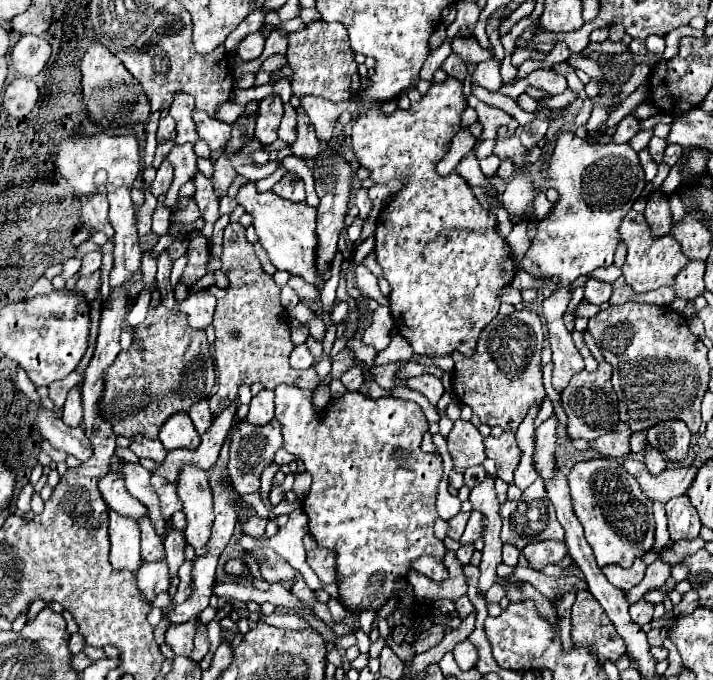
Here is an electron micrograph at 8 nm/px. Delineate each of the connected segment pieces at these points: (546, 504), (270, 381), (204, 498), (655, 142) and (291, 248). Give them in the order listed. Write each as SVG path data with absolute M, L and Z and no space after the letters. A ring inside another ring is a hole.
M538 480L536 486L528 486L522 492L522 498L512 502L506 500L500 506L502 514L502 542L524 548L534 538L536 540L564 540L564 528L556 520L552 502L548 498L532 500L532 490L544 490Z
M234 222L224 230L224 246L222 246L222 272L228 276L230 284L226 288L226 296L218 300L214 314L214 366L216 380L220 380L220 388L210 398L210 412L216 414L218 400L230 398L236 402L236 388L240 384L260 382L264 388L274 390L278 384L298 386L304 390L314 390L320 384L316 370L294 370L288 364L288 356L294 348L290 342L290 328L286 312L280 304L280 290L272 278L272 274L264 272L258 258L254 256L252 244L244 236L244 226Z
M184 464L180 470L178 496L184 504L184 514L188 528L184 530L186 540L196 548L196 556L206 552L206 540L210 536L210 526L214 520L212 512L212 492L206 472L200 472L194 464Z
M652 136L650 144L648 144L648 150L650 150L650 156L652 156L652 160L654 160L656 164L660 164L660 162L662 162L664 148L666 148L666 142L664 142L662 138L656 138L656 136Z
M246 182L236 196L236 202L246 208L246 212L254 218L254 228L258 232L258 240L262 248L268 252L270 262L286 272L304 276L306 282L316 282L316 208L308 204L290 204L276 196L272 190L258 192L256 182Z

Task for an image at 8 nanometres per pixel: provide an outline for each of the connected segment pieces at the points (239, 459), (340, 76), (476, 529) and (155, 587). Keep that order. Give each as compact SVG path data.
M276 418L264 426L254 426L246 420L242 420L242 424L238 424L238 430L230 442L228 472L230 472L230 480L232 480L232 484L240 496L246 492L256 492L260 488L260 474L266 466L272 464L274 454L282 446L282 442L284 442L282 428L280 428L280 422Z
M316 20L306 24L302 30L288 34L288 62L294 72L292 92L296 98L320 96L338 104L358 96L358 64L352 48L348 48L348 32L340 22L328 24L324 20Z
M472 510L472 516L470 516L470 520L468 520L468 526L466 526L466 530L464 530L462 538L460 538L461 545L469 543L473 544L481 537L482 518L484 518L484 516L480 512Z
M166 558L144 564L140 568L140 572L136 574L136 578L138 578L138 588L144 594L144 598L148 602L152 602L158 592L166 592L170 588L170 576L168 576Z

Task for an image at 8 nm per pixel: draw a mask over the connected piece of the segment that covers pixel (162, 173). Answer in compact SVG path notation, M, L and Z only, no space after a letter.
M164 160L162 166L156 172L156 178L154 178L152 186L150 186L152 194L164 194L170 188L170 184L172 184L172 172L174 172L172 164L168 160Z

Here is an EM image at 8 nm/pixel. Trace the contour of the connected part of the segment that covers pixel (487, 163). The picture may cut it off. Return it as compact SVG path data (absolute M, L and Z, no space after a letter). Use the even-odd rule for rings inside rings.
M490 154L488 158L484 158L484 160L480 162L480 168L482 168L482 172L484 172L488 178L494 178L498 164L500 164L500 158L498 158L496 154Z

